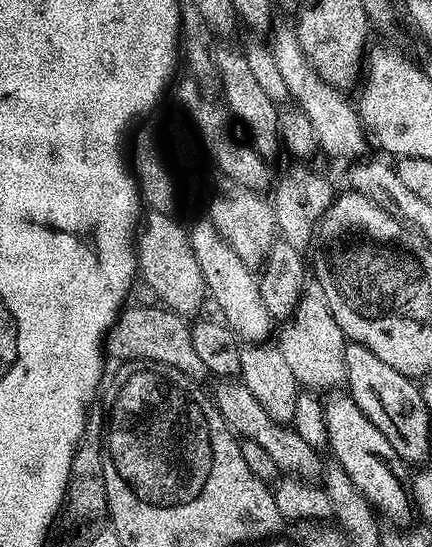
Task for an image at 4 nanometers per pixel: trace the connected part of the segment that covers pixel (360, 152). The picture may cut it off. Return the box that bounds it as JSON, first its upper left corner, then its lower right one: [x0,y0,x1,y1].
[272,23,368,157]

